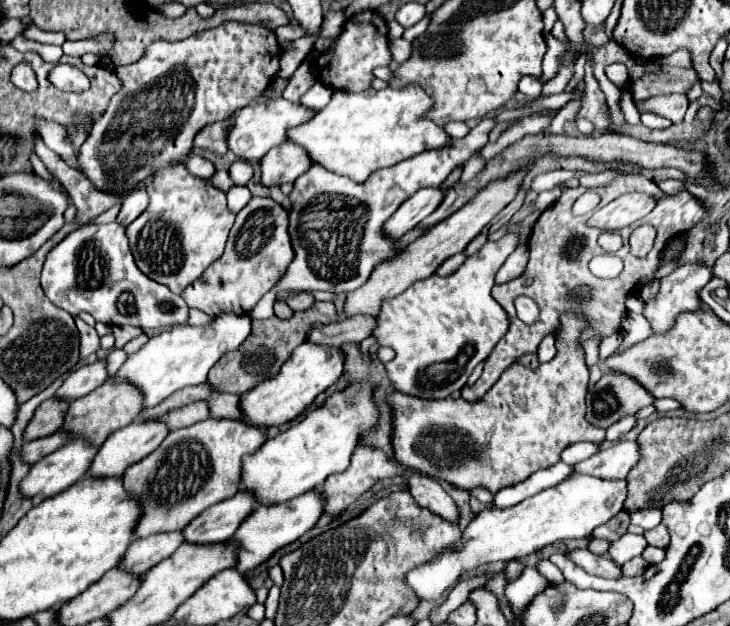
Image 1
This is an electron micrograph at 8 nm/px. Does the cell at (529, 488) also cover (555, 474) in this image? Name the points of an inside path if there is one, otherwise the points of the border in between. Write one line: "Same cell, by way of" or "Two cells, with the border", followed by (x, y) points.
Same cell, by way of (542, 479)

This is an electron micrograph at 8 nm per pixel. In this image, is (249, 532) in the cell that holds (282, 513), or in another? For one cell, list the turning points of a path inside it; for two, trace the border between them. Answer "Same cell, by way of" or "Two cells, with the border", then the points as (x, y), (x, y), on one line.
Same cell, by way of (263, 520)

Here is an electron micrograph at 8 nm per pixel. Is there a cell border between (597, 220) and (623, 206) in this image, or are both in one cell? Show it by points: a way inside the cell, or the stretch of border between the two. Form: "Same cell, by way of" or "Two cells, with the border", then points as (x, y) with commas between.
Same cell, by way of (611, 207)

